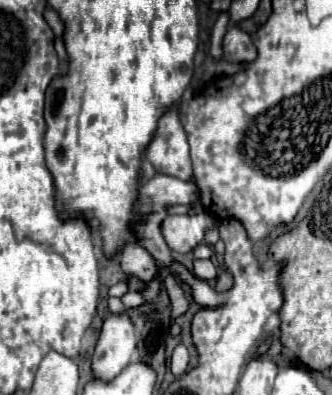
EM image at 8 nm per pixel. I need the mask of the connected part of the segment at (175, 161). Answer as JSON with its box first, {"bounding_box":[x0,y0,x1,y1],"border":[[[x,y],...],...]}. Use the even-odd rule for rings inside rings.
{"bounding_box":[146,110,192,180],"border":[[[168,110],[164,120],[160,120],[156,136],[146,150],[146,158],[162,174],[170,174],[180,180],[192,178],[188,140],[176,110]]]}

